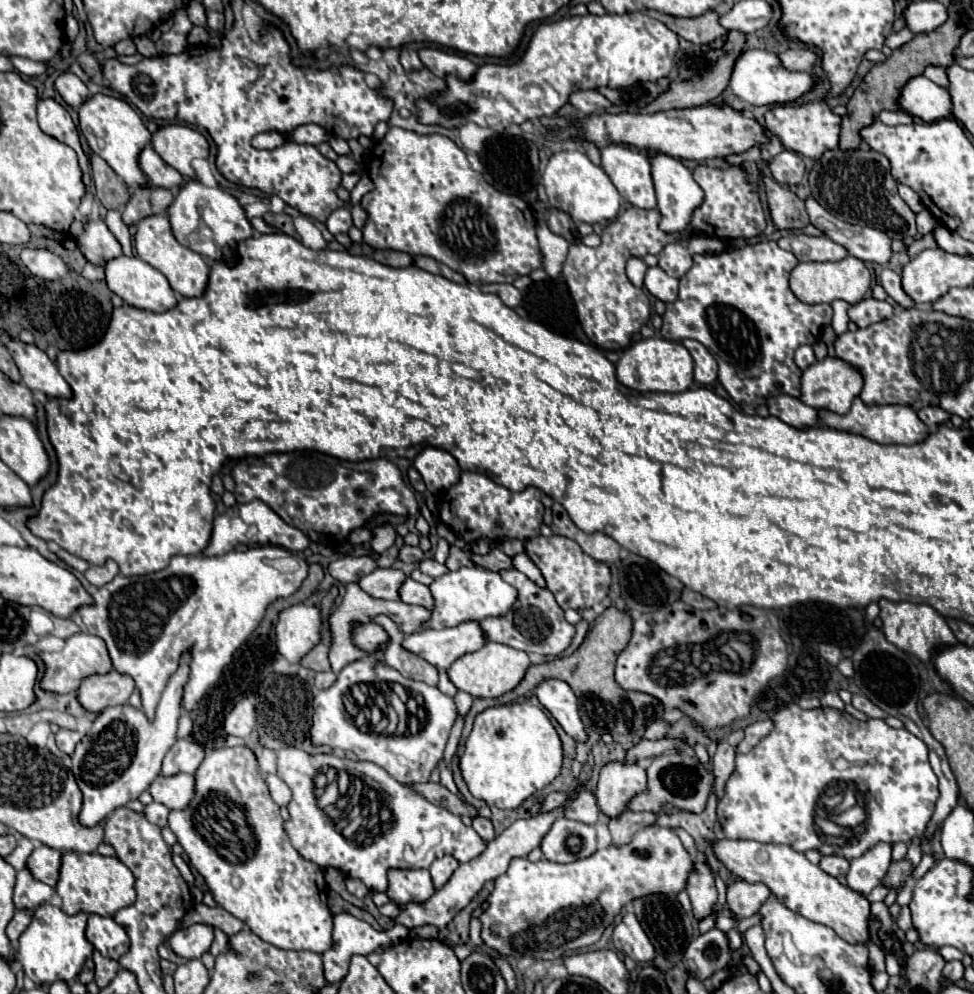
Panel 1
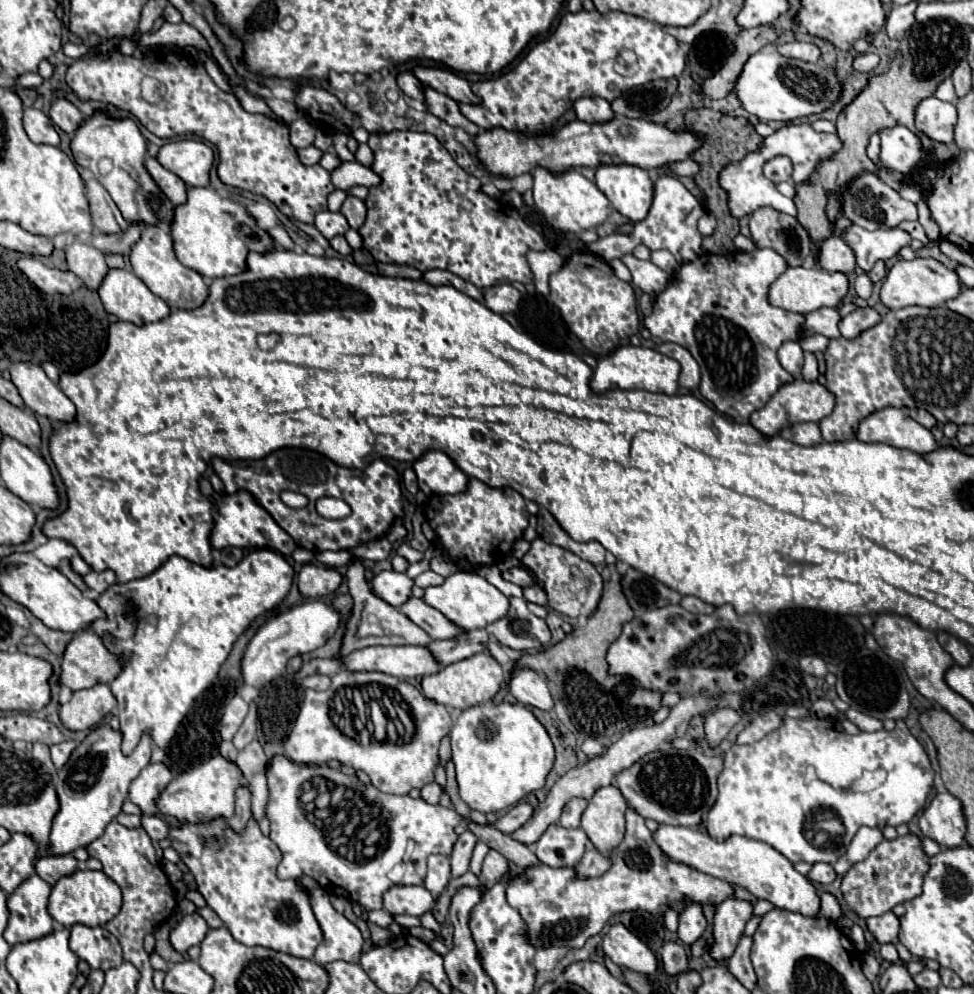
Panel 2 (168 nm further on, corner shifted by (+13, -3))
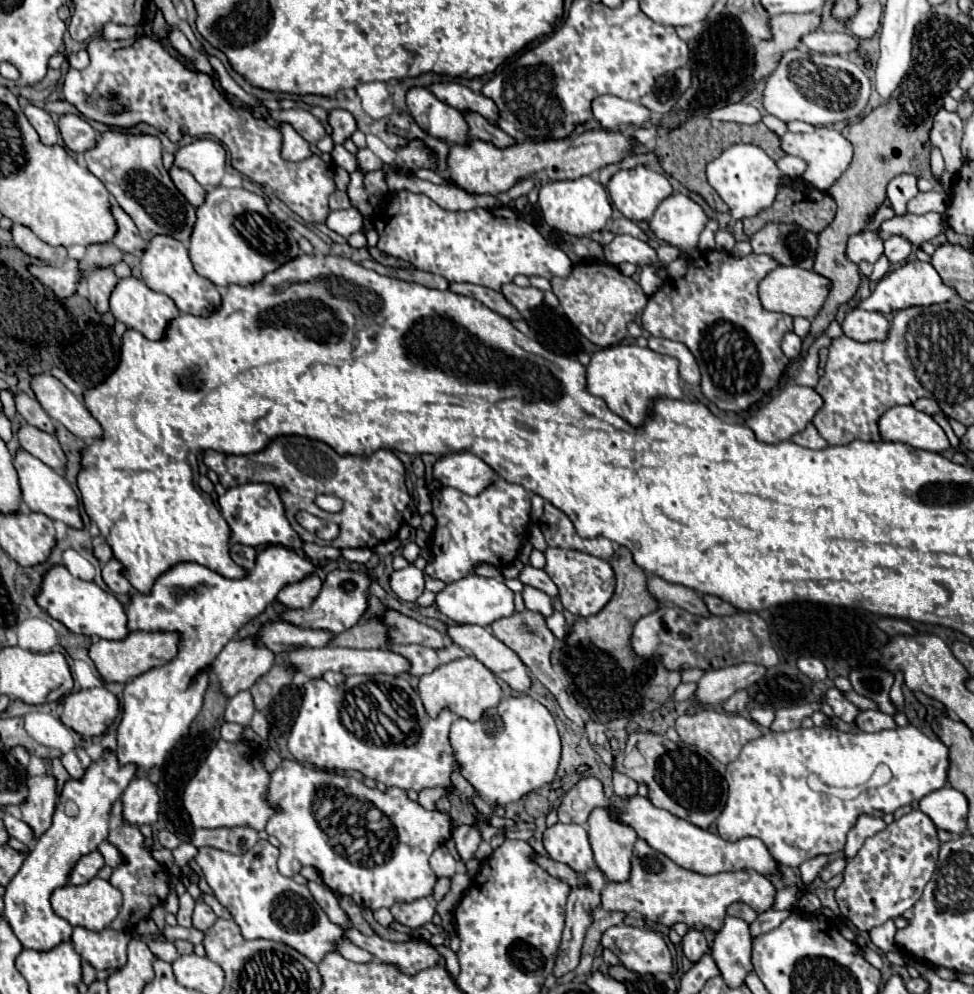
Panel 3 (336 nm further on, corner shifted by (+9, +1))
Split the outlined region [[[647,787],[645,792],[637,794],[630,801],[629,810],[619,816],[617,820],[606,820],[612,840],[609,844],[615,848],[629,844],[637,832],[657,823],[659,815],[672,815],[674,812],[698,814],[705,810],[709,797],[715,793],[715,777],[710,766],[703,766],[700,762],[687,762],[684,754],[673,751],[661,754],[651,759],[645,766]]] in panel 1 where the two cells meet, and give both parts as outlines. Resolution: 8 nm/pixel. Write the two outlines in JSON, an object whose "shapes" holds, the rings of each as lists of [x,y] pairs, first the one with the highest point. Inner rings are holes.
{"shapes":[[[[673,751],[661,754],[656,758],[651,759],[645,766],[647,774],[647,787],[645,792],[637,794],[632,801],[630,801],[629,810],[634,813],[648,812],[656,815],[672,815],[674,812],[687,812],[698,814],[705,810],[709,797],[715,793],[715,777],[712,773],[710,766],[703,766],[700,762],[692,764],[691,761],[687,762],[684,754]]],[[[627,810],[617,820],[606,820],[608,823],[608,830],[612,840],[609,844],[615,848],[629,844],[637,832],[647,828],[652,823],[657,823],[659,815],[648,812],[634,813],[633,810]]]]}

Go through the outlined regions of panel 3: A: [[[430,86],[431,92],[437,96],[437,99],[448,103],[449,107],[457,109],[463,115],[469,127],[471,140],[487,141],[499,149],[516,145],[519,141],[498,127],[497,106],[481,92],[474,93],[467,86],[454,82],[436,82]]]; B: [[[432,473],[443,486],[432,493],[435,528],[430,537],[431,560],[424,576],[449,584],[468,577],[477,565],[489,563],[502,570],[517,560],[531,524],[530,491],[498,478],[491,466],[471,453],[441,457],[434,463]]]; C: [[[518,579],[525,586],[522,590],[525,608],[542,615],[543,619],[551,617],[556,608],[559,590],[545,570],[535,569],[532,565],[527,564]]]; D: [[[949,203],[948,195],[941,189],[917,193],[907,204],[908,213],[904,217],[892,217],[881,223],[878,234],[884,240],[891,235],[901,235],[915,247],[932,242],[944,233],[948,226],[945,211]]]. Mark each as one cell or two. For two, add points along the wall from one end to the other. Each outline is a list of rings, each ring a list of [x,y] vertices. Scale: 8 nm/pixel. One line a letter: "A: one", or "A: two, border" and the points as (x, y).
A: two, border (462, 114), (465, 111), (471, 110), (497, 125)
B: two, border (498, 478), (476, 495), (467, 494), (453, 486), (443, 486)
C: two, border (524, 585), (529, 584), (539, 588), (555, 602)
D: two, border (908, 212), (922, 214), (924, 212), (936, 211), (943, 214)

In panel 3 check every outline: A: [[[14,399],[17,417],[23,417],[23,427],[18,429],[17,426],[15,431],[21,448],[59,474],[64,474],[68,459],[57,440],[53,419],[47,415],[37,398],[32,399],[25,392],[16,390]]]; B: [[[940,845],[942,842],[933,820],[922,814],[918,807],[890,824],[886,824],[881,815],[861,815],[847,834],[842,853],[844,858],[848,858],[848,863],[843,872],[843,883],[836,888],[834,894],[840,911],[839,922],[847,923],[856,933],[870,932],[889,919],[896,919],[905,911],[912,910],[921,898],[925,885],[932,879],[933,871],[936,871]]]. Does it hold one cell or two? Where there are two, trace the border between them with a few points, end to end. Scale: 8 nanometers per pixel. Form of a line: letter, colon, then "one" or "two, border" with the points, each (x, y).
A: two, border (23, 423), (36, 426), (55, 436)
B: two, border (886, 824), (883, 830), (872, 834), (859, 850), (848, 859)

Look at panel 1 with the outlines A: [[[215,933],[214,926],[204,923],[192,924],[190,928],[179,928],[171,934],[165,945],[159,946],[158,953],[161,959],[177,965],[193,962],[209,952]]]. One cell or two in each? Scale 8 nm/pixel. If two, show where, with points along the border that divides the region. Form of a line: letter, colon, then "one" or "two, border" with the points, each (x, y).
A: two, border (166, 944), (177, 954), (187, 961)

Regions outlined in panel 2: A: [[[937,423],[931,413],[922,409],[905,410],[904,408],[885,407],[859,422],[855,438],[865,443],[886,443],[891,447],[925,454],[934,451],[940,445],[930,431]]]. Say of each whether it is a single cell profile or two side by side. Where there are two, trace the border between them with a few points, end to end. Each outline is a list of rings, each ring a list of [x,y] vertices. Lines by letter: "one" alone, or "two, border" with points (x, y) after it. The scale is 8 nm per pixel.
A: two, border (907, 410), (906, 412), (912, 418), (922, 426), (930, 429)

